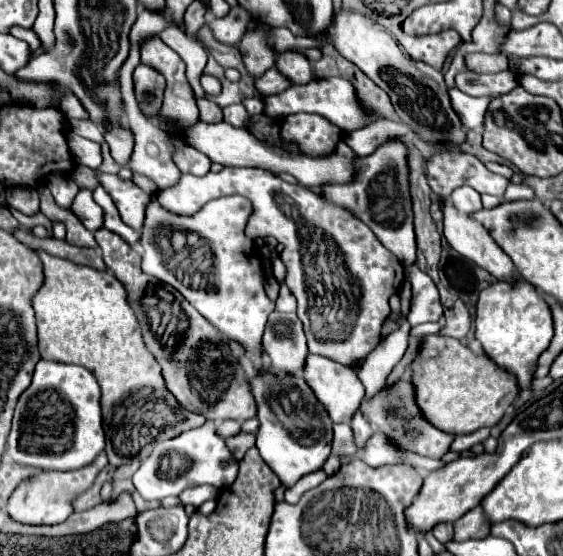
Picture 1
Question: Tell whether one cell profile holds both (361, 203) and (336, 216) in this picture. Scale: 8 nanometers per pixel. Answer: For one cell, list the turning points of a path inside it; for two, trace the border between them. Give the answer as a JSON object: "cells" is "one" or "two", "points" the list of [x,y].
{"cells":"two","points":[[321,194],[327,200],[331,200],[357,215],[358,219],[361,219],[370,227],[374,235],[389,251]]}

